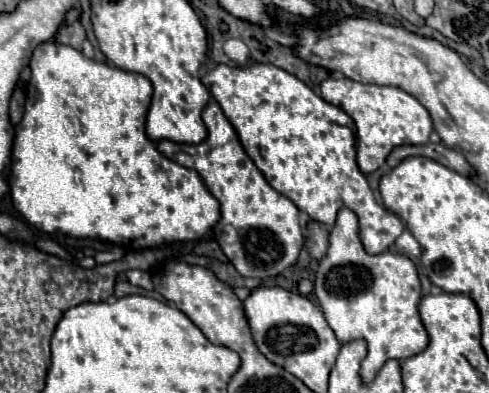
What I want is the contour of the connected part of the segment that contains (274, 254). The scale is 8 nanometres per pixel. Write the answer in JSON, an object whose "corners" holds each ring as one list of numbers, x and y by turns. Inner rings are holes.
{"corners":[[215,100,205,106,203,122,209,130,209,136,201,144,177,144,171,140,159,140,157,150,169,160,197,170,207,190,219,200,221,220,215,226,215,238,235,270,241,276,261,280,273,278,297,262,299,250,303,246,303,232,297,218,299,210,289,198,281,196,269,186,269,182,245,154,235,128,223,116,223,110],[229,224,237,232,237,238,233,242,227,242,223,238,223,228]]}

